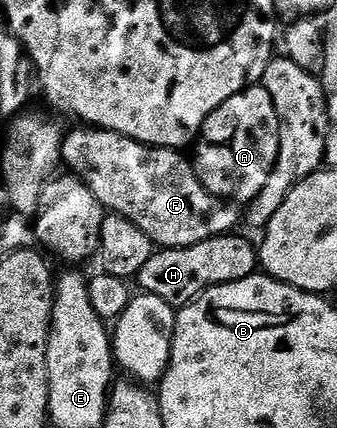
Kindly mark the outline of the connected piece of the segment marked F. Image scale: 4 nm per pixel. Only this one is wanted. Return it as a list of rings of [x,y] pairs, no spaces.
[[[80,128],[84,130],[72,130],[63,135],[64,143],[62,144],[62,162],[65,167],[69,166],[71,173],[82,179],[83,182],[90,188],[90,192],[94,192],[94,196],[98,196],[100,203],[104,205],[105,211],[122,216],[126,220],[130,220],[134,224],[138,224],[138,228],[142,228],[142,232],[146,232],[146,236],[150,236],[153,247],[173,250],[174,248],[186,248],[190,244],[202,244],[202,240],[213,238],[219,234],[231,234],[237,229],[236,226],[242,222],[242,214],[240,214],[235,205],[221,204],[217,199],[212,197],[212,194],[205,186],[200,183],[200,177],[196,175],[195,165],[191,161],[188,162],[183,157],[185,156],[178,150],[166,150],[162,146],[147,146],[141,142],[136,142],[132,138],[127,138],[121,134],[115,134],[109,130],[97,130],[95,128]]]

